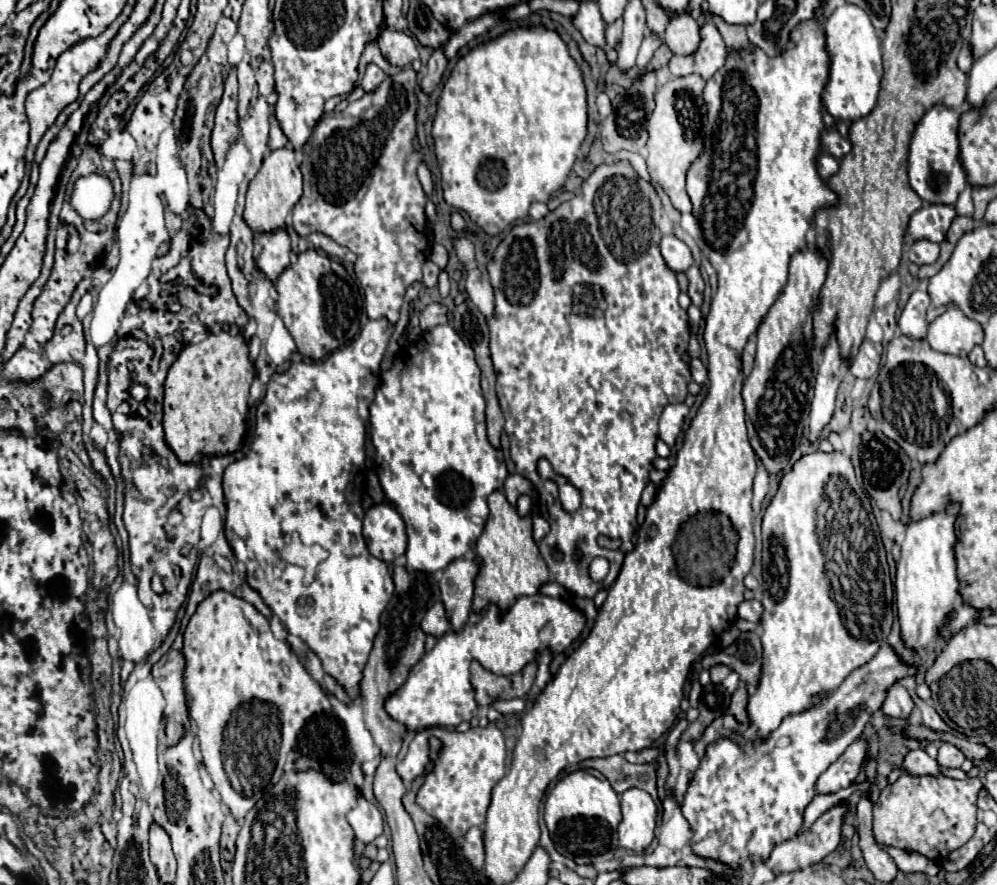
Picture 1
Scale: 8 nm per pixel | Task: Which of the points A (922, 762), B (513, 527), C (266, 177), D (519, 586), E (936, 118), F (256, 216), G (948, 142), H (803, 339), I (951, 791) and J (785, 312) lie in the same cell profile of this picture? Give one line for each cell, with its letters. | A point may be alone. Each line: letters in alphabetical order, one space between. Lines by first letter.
A
B D
C F
E G
H J
I

